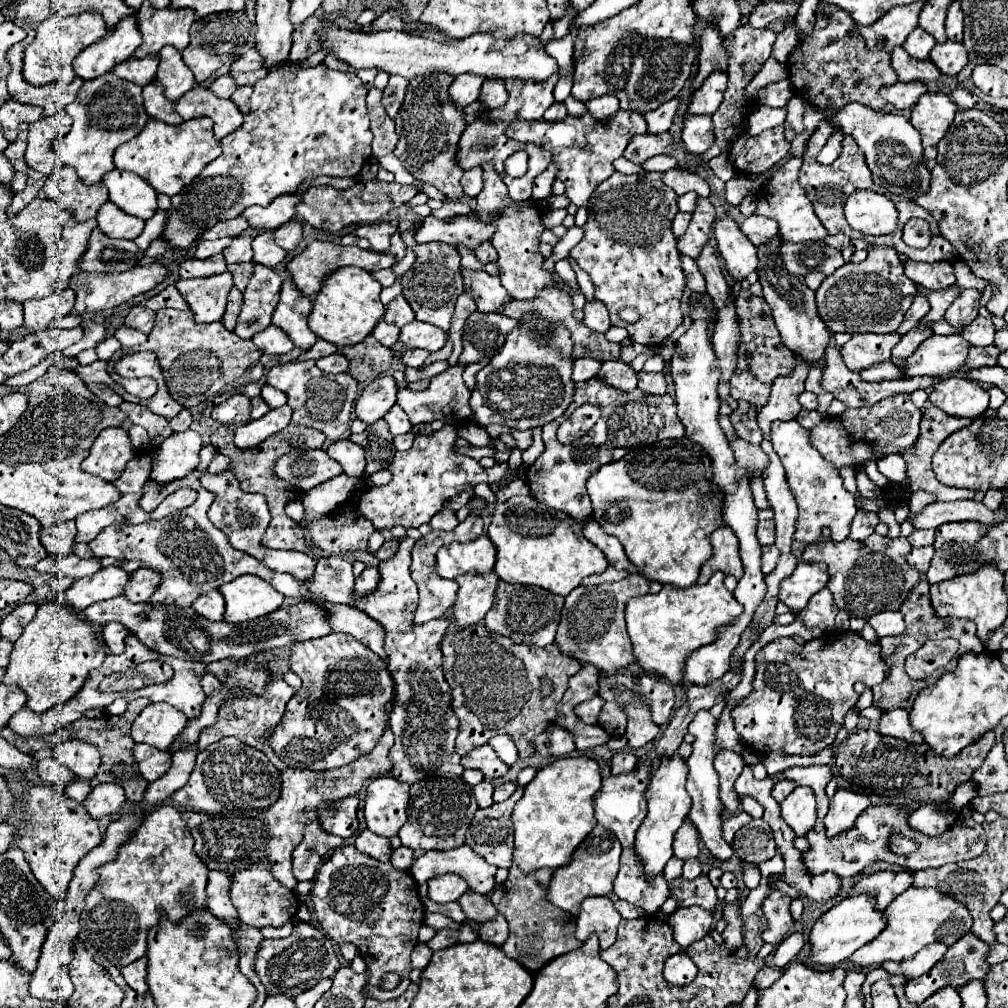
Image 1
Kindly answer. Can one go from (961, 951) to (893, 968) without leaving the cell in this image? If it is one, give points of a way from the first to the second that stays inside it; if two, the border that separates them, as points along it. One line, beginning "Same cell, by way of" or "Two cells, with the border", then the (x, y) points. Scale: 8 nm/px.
Two cells, with the border (907, 981), (915, 980), (916, 978), (919, 978), (920, 976), (927, 974), (942, 959), (942, 956), (944, 956), (944, 954), (947, 952), (947, 947)

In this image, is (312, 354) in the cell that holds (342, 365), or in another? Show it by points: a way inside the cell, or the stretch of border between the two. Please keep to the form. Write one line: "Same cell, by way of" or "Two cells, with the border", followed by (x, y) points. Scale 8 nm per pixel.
Two cells, with the border (316, 361), (320, 358), (323, 358), (324, 356), (329, 356), (330, 354), (333, 354), (334, 352), (338, 351)

